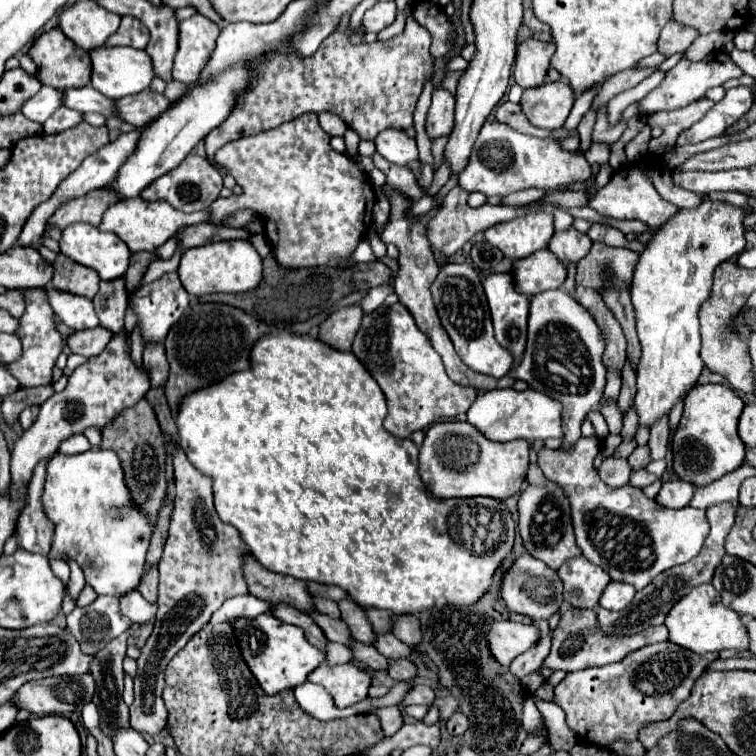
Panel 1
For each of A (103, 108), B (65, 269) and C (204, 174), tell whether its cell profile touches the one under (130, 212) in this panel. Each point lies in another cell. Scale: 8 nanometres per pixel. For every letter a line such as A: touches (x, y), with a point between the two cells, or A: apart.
A: apart
B: apart
C: touches (172, 206)

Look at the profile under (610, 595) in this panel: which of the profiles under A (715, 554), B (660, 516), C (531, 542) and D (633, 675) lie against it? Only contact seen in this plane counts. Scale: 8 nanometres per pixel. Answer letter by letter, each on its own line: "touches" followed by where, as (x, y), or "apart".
A: touches (628, 604)
B: touches (626, 583)
C: apart
D: apart

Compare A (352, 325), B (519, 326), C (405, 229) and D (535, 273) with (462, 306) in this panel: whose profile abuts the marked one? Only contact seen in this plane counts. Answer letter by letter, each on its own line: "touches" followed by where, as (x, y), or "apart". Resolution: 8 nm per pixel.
A: apart
B: touches (493, 325)
C: touches (450, 338)
D: apart

